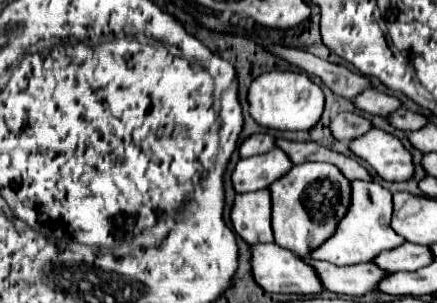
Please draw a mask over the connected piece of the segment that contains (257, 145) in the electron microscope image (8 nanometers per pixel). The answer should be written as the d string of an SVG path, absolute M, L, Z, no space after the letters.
M257 133L247 137L241 145L239 145L239 155L241 157L253 157L253 155L261 155L267 153L275 147L275 137L267 135L267 133Z

